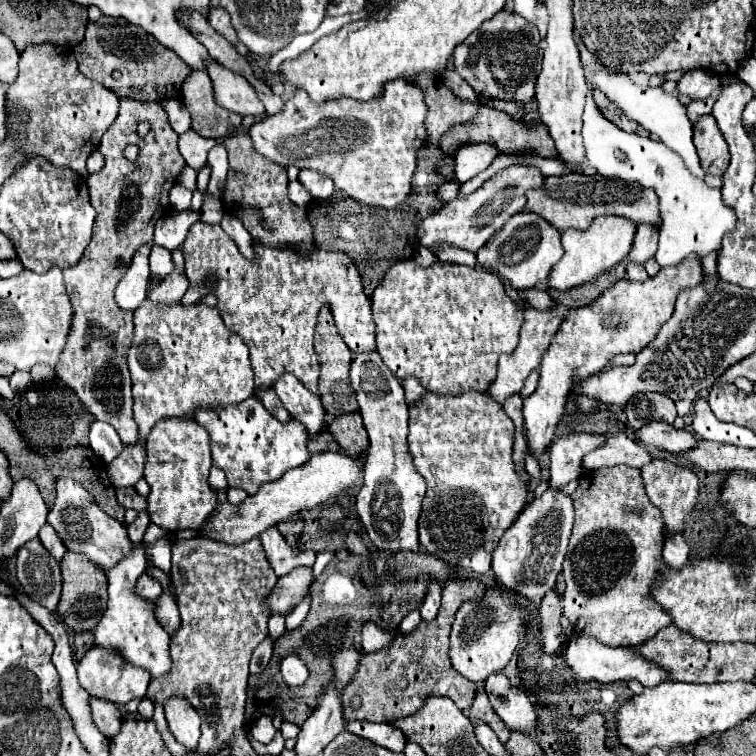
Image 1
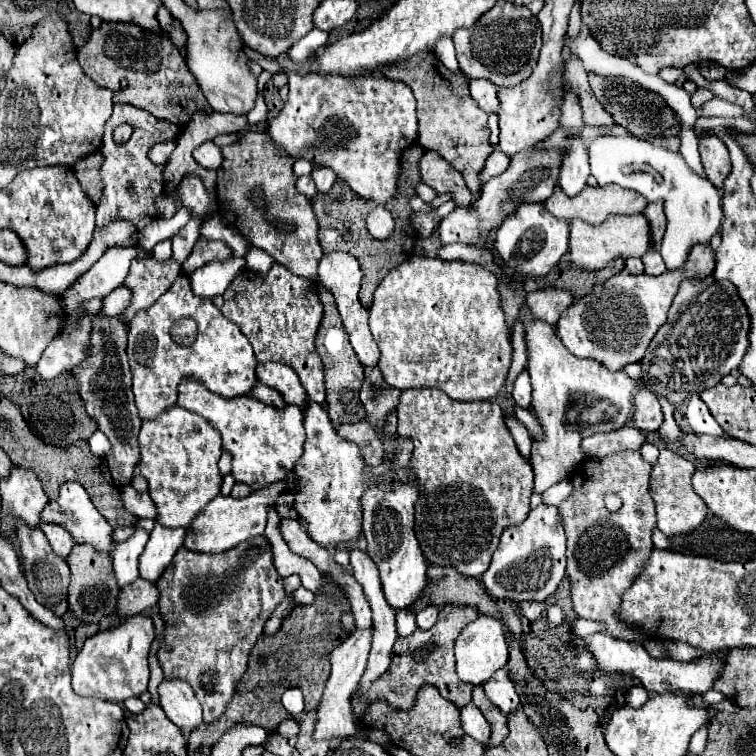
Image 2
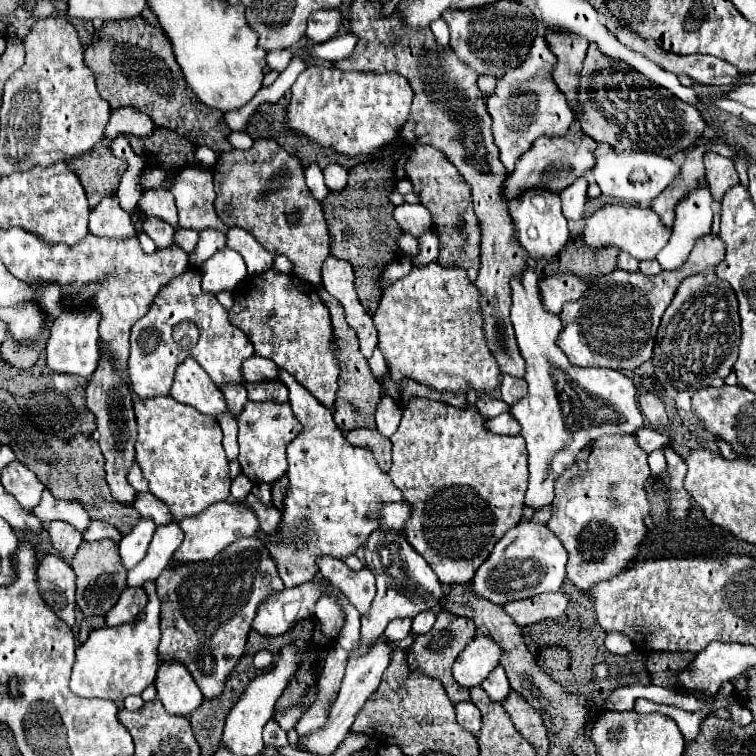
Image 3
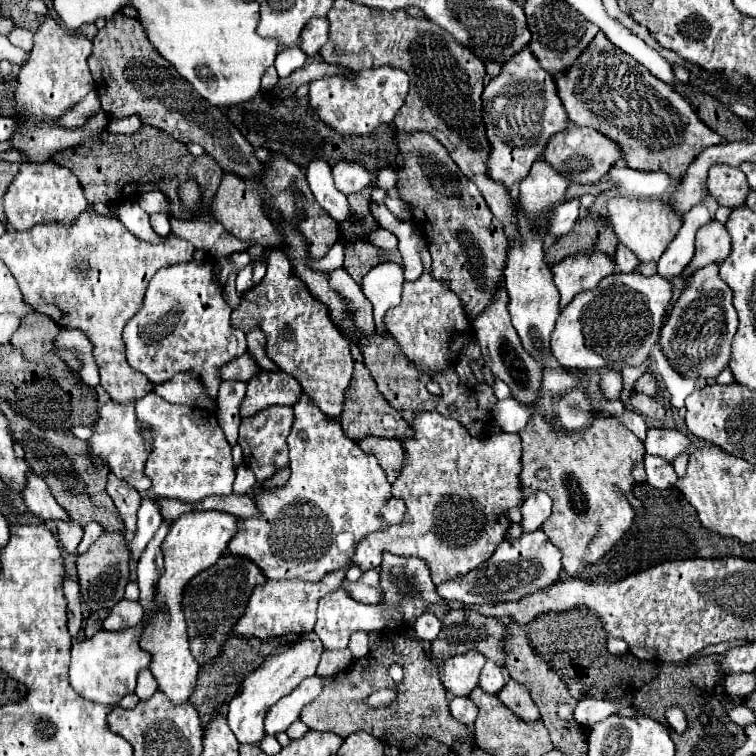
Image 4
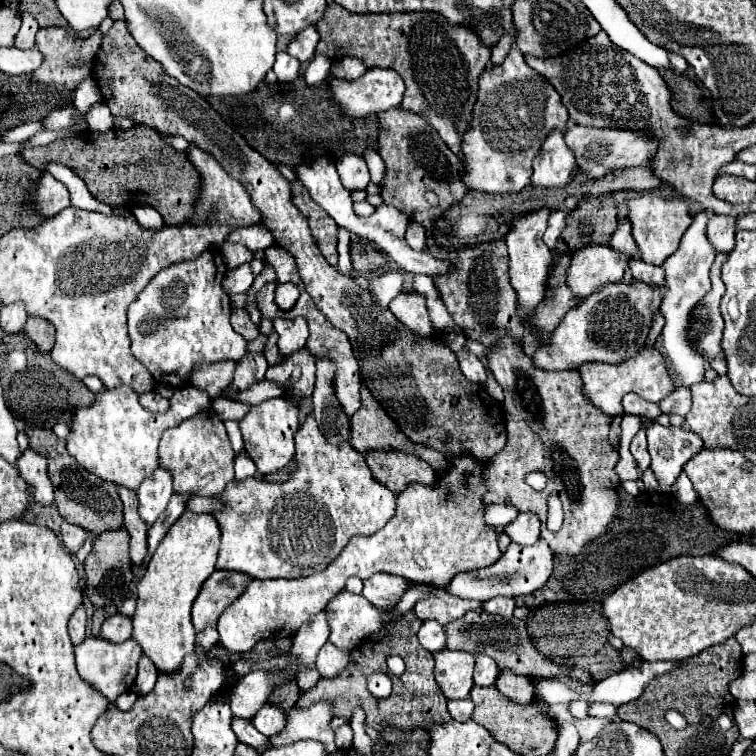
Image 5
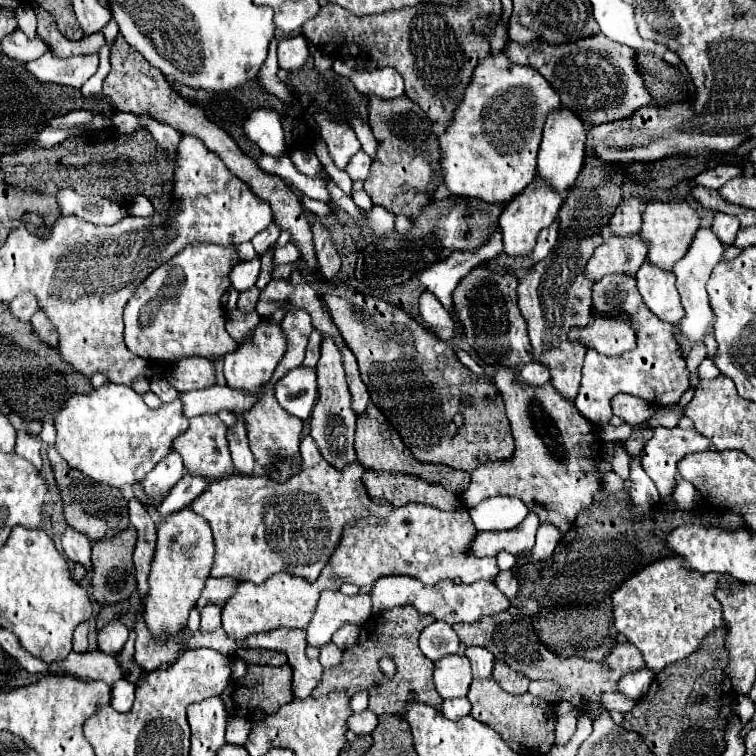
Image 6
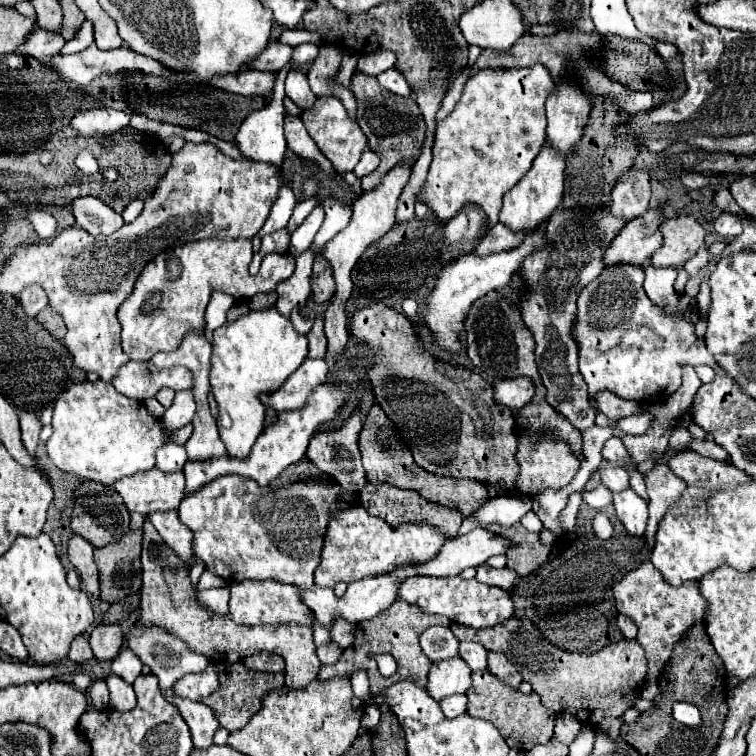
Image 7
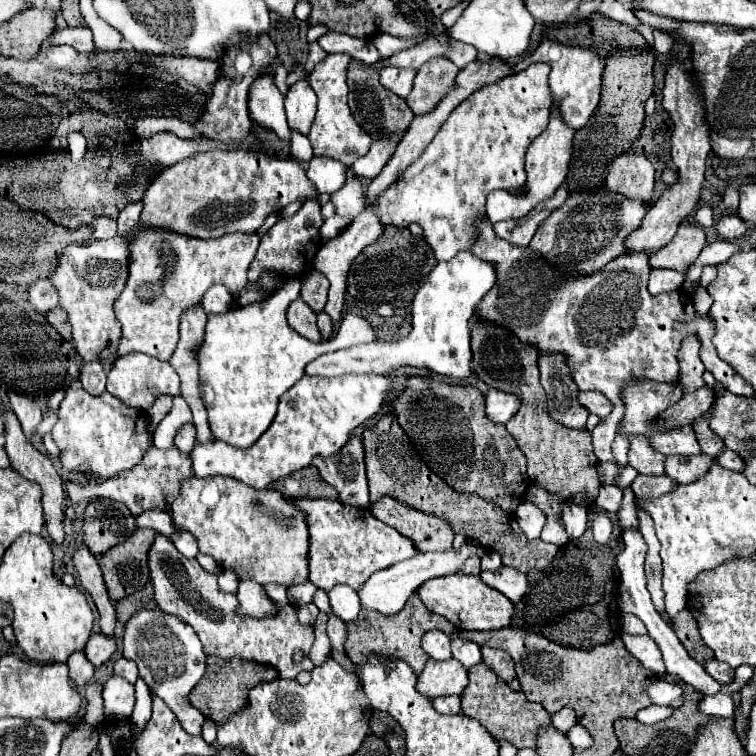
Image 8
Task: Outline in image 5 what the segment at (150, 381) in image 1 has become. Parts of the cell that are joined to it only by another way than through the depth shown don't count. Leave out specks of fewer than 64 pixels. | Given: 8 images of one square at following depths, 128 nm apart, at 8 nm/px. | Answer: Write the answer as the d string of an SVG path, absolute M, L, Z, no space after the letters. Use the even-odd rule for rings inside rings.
M204 250L196 260L182 260L160 270L128 308L132 354L160 384L188 384L194 364L240 360L248 342L230 326L229 296L222 288L226 264L218 250Z

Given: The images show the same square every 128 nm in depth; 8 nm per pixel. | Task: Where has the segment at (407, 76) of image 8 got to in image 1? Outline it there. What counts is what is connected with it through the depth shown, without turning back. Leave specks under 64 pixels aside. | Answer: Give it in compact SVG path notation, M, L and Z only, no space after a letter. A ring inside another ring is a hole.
M404 78L386 82L382 94L368 102L352 98L334 98L318 104L310 100L310 96L304 90L296 88L294 96L286 100L284 108L278 114L266 116L262 122L256 122L250 128L250 136L256 152L264 154L276 164L308 168L320 174L328 174L334 180L336 188L340 188L350 198L368 206L396 208L406 200L410 192L410 182L416 168L416 152L420 146L424 146L424 142L428 142L424 118L424 94Z

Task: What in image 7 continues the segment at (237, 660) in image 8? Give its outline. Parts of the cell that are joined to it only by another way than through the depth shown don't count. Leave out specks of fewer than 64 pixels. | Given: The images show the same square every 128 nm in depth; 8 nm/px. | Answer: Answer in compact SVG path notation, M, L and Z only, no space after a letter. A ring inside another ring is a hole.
M234 662L234 664L226 664L226 666L218 664L218 678L220 678L220 688L216 692L212 692L210 696L202 698L202 702L214 710L216 720L228 732L244 728L246 722L260 710L262 696L268 690L276 690L276 688L284 686L284 674L254 672L254 670L248 670L242 662Z

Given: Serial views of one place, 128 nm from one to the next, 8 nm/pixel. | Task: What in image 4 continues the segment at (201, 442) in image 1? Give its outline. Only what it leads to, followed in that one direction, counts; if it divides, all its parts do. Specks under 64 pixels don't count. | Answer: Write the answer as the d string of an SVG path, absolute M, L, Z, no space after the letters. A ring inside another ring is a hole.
M152 392L136 402L136 414L144 424L144 438L154 440L154 450L146 462L146 472L152 480L152 494L160 498L178 498L184 502L200 502L206 496L232 494L236 474L234 462L230 444L216 420L214 410L168 404Z

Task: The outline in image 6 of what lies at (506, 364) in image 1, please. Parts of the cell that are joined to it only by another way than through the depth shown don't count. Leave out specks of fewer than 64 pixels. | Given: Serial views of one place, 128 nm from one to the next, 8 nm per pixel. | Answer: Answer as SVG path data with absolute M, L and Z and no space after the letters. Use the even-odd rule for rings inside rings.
M636 234L632 238L610 236L602 246L598 246L586 266L586 274L598 282L606 274L636 274L644 264L648 254L648 242Z

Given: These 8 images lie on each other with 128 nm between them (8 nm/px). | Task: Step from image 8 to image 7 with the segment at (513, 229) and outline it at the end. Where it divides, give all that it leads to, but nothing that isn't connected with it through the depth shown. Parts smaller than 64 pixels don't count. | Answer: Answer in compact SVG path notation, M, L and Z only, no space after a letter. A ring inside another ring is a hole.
M496 224L482 240L480 244L476 246L474 254L476 256L488 256L488 254L494 254L494 252L502 252L502 250L512 250L516 246L522 244L522 240L534 230L522 230L522 232L514 232L510 230L508 226L504 224Z

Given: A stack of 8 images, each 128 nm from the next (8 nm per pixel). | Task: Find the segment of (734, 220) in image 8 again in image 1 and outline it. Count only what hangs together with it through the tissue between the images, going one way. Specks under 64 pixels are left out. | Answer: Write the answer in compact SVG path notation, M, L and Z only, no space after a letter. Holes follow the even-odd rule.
M696 254L688 256L678 266L662 268L654 278L644 282L618 280L612 288L600 294L592 304L570 310L562 326L554 334L550 348L542 356L540 382L536 392L524 400L524 422L528 428L528 448L532 456L540 456L548 442L554 438L554 430L564 416L566 394L576 378L586 378L604 370L616 354L636 354L646 348L672 316L676 294L682 288L698 286L704 278L702 264Z

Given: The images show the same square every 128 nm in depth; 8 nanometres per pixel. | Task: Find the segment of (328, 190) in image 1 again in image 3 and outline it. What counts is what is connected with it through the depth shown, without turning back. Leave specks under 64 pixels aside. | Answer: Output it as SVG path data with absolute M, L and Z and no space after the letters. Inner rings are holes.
M330 164L324 168L324 178L326 178L326 186L332 192L344 190L348 186L348 170L340 164Z

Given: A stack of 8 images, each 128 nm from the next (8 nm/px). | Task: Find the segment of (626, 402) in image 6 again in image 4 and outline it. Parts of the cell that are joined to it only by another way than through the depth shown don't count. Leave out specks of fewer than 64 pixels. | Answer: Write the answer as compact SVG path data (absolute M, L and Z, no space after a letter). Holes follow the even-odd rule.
M632 394L630 404L638 414L648 416L648 418L664 418L664 414L666 414L664 406L658 400L648 398L646 394Z

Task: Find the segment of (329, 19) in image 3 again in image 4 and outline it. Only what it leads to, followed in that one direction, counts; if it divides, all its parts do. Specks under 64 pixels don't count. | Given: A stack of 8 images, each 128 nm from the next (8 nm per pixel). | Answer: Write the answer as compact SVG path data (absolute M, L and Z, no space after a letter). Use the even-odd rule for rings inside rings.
M312 18L312 22L304 26L304 34L300 36L300 50L304 50L306 56L316 56L326 40L328 40L328 20Z

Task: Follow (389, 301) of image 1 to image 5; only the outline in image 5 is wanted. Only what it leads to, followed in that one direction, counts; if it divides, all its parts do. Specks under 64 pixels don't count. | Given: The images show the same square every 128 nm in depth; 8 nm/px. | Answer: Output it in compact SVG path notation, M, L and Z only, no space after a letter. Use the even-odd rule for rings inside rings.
M410 222L408 224L404 238L406 238L408 246L416 251L425 251L427 249L426 230L418 222ZM418 292L398 294L390 302L388 308L392 310L392 314L400 322L404 322L410 330L414 330L416 336L420 336L420 338L428 338L428 336L432 338L434 336L434 328L432 328L432 322L428 318L428 310L426 310L426 300Z

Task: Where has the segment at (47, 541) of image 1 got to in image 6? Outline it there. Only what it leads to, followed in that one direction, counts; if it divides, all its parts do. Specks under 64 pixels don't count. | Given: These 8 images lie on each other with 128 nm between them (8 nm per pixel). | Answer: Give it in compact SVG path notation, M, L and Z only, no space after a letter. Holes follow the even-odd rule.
M68 526L62 534L62 548L64 548L64 554L66 554L68 560L72 560L76 564L82 564L88 574L92 572L90 540L84 534L80 534L80 532L76 532L74 528Z

